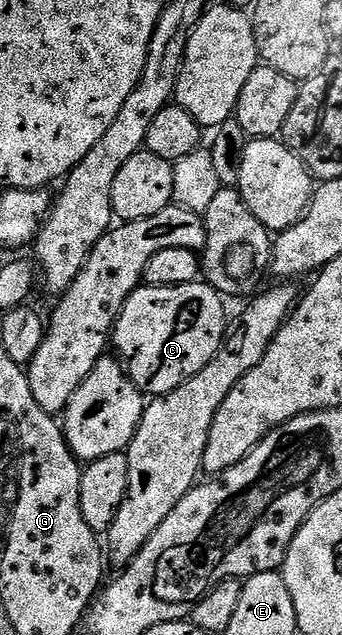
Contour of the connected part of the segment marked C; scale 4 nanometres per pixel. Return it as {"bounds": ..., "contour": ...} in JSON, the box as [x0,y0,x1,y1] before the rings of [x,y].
{"bounds":[113,280,229,398],"contour":[[[206,280],[177,287],[140,284],[115,320],[113,349],[131,382],[152,398],[181,387],[215,358],[227,336],[229,316],[224,298]]]}

